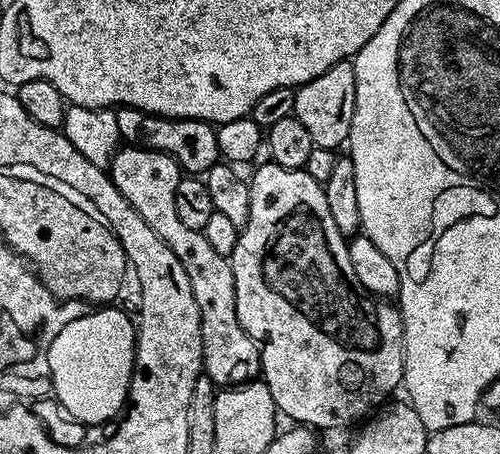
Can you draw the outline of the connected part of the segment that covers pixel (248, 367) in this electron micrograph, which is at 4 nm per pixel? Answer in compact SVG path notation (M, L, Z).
M122 145L109 165L108 174L116 185L116 189L120 189L124 201L128 201L132 209L136 209L140 217L144 217L144 225L148 225L148 229L152 229L152 233L156 233L156 237L160 237L160 241L164 241L164 245L168 245L168 249L176 253L176 261L180 261L184 265L184 273L188 273L188 285L192 285L192 293L200 309L204 374L218 389L238 387L242 383L251 382L262 370L262 353L258 344L254 342L254 338L242 328L236 317L236 277L232 273L229 258L216 253L216 249L208 245L208 237L204 237L202 231L188 229L188 225L184 225L184 221L180 221L176 213L176 185L180 185L184 177L184 172L178 162L164 153L150 150L145 145Z

